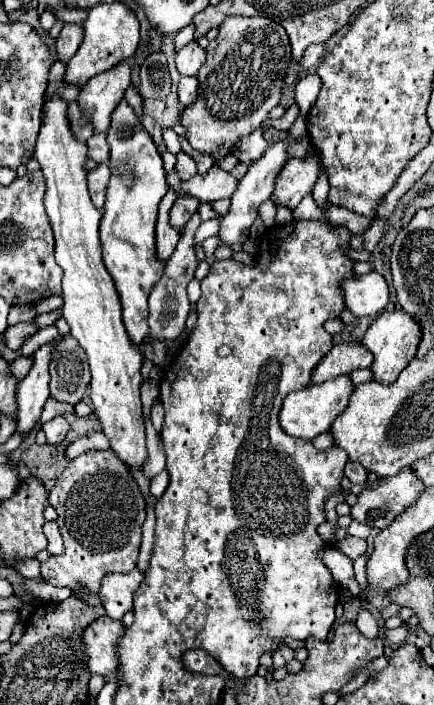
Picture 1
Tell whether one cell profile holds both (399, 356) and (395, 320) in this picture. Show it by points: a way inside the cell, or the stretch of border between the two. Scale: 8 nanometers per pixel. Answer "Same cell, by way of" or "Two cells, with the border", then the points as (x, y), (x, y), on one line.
Same cell, by way of (392, 340)

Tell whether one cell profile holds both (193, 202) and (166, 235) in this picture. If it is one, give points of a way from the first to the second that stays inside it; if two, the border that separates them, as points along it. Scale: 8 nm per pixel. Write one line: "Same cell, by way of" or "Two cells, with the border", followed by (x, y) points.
Two cells, with the border (176, 196), (176, 199), (174, 200), (171, 209), (170, 220), (171, 223), (181, 231)

